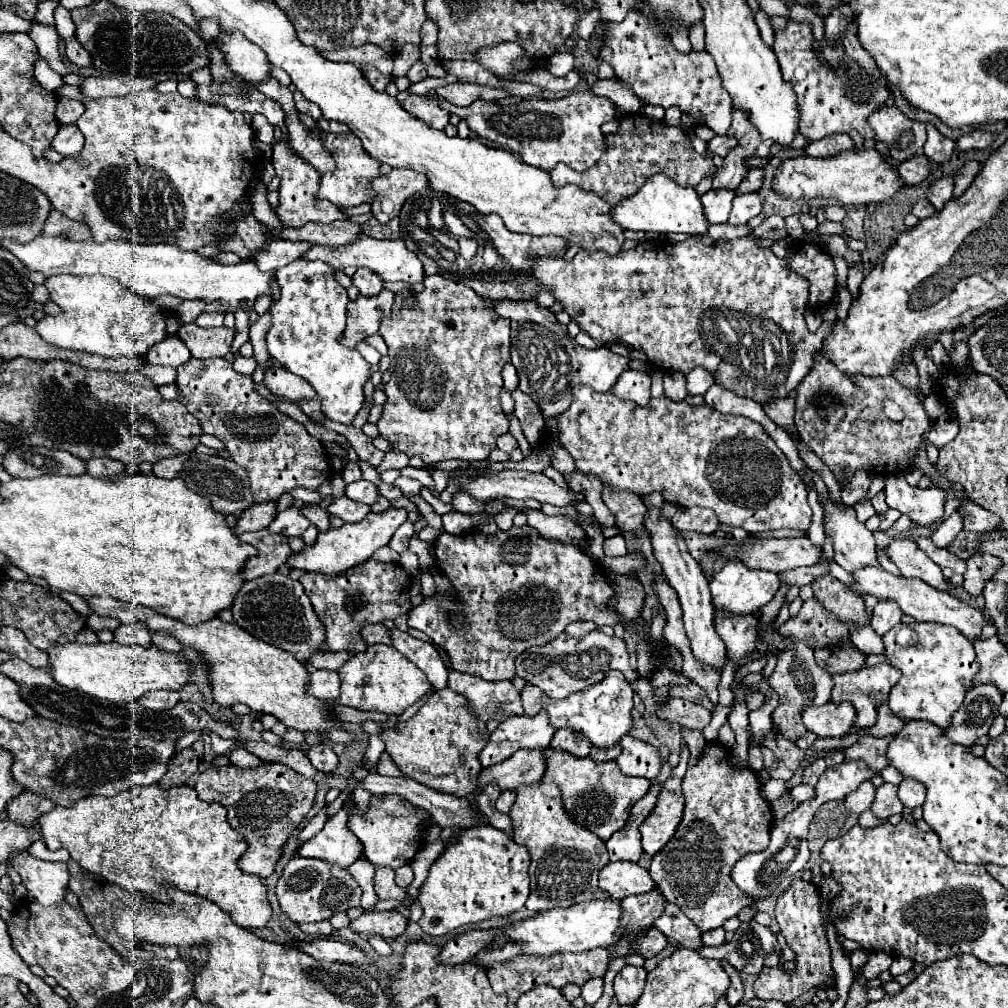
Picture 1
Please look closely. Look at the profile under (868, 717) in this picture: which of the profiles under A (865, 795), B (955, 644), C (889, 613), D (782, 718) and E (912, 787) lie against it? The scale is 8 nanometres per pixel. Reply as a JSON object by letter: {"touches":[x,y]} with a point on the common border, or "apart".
{"A":"apart","B":{"touches":[897,681]},"C":"apart","D":{"touches":[832,688]},"E":"apart"}

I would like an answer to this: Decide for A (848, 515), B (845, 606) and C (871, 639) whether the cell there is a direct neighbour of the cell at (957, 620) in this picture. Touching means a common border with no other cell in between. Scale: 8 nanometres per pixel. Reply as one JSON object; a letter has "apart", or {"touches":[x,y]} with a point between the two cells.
{"A":{"touches":[866,566]},"B":{"touches":[855,593]},"C":"apart"}

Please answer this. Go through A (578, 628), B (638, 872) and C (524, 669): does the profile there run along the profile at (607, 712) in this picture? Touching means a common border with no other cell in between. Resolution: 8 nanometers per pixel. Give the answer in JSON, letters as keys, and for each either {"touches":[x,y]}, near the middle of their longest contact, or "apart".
{"A":"apart","B":"apart","C":{"touches":[584,688]}}

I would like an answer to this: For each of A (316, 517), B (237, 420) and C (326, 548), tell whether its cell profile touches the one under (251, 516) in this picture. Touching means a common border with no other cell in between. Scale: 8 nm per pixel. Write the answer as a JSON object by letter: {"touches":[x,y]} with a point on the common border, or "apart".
{"A":"apart","B":{"touches":[265,501]},"C":"apart"}

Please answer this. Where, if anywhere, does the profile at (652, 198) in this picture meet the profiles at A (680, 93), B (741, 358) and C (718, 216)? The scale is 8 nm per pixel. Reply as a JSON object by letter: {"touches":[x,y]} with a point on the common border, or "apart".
{"A":"apart","B":{"touches":[697,234]},"C":{"touches":[704,210]}}

